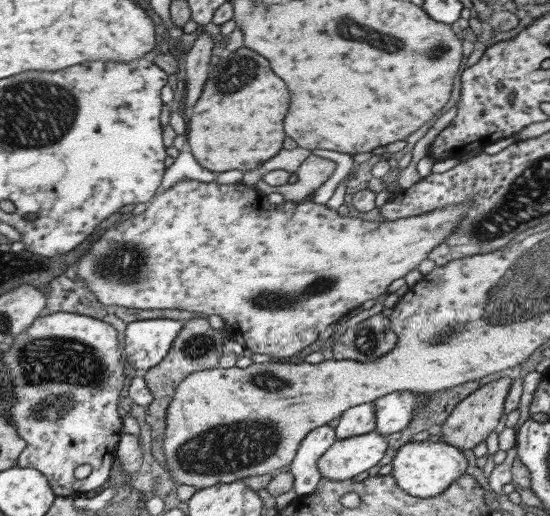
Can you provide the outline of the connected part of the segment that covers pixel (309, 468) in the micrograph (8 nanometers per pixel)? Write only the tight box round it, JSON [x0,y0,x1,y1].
[288,424,336,496]

